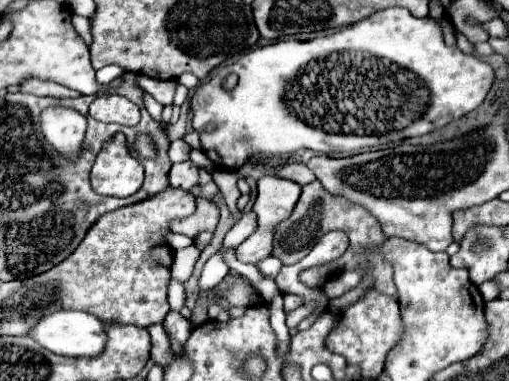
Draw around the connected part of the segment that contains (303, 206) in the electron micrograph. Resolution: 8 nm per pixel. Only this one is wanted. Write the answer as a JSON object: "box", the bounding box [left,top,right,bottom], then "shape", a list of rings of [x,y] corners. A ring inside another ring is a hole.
{"box":[273,181,397,299],"shape":[[[313,181],[313,183],[303,187],[303,193],[301,193],[301,197],[299,197],[299,201],[295,205],[295,211],[291,213],[289,219],[279,223],[279,229],[275,231],[275,237],[273,237],[273,255],[279,257],[283,265],[293,265],[311,251],[311,247],[315,245],[315,241],[321,235],[325,235],[329,231],[335,231],[335,229],[347,233],[347,237],[349,237],[347,251],[340,258],[327,265],[305,270],[300,275],[301,281],[307,287],[320,289],[333,271],[334,273],[339,273],[342,270],[355,269],[359,265],[359,261],[373,261],[375,267],[371,267],[371,275],[375,275],[375,285],[373,285],[375,291],[385,293],[385,295],[389,293],[391,297],[397,299],[397,289],[395,289],[393,275],[391,275],[393,269],[379,251],[381,245],[387,241],[387,235],[383,235],[381,223],[365,207],[361,207],[361,205],[357,205],[357,203],[345,199],[345,197],[327,193],[325,187],[319,181]]]}

